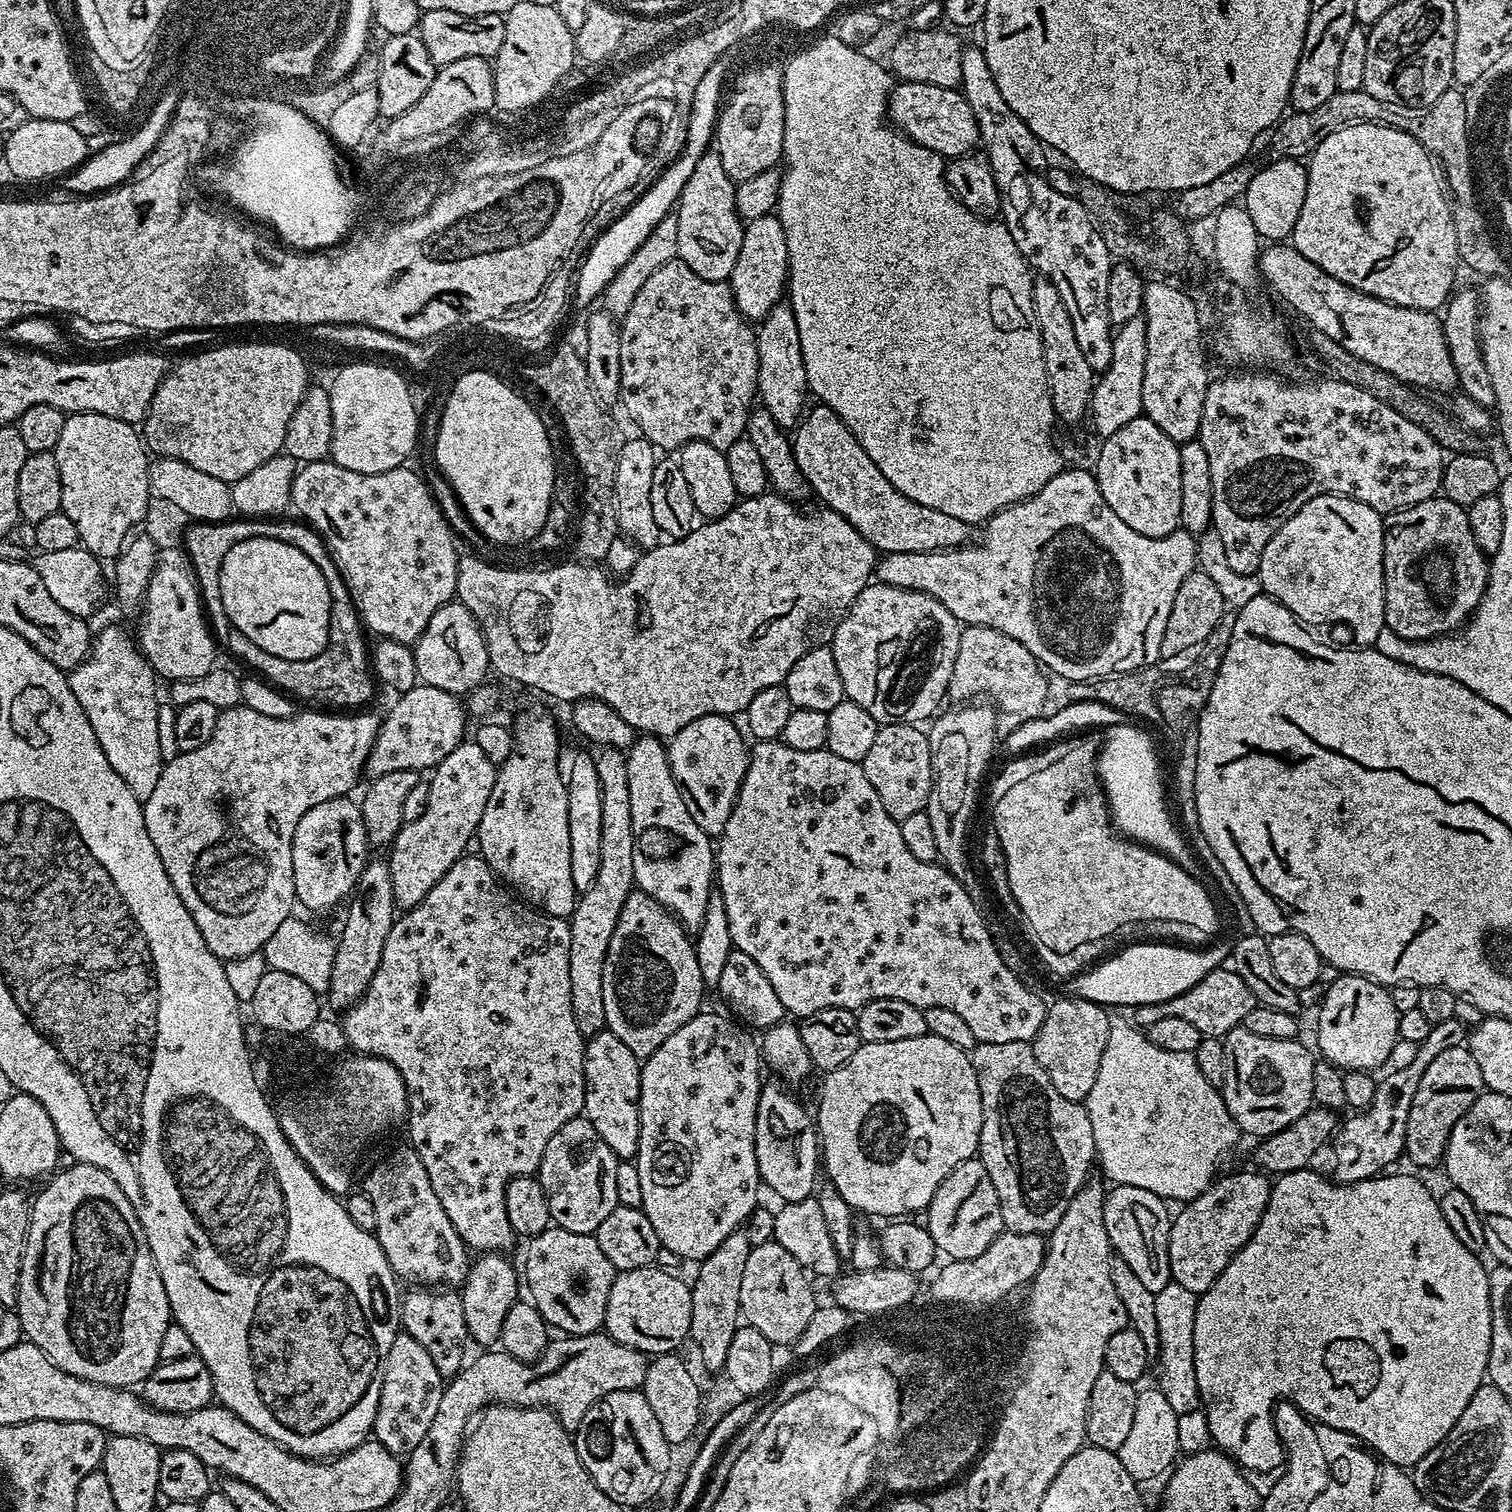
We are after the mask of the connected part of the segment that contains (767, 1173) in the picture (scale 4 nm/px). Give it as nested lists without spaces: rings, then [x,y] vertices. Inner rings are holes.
[[[765,1083],[756,1115],[756,1161],[760,1179],[781,1201],[807,1200],[817,1191],[818,1128],[808,1112],[791,1096],[783,1083]]]

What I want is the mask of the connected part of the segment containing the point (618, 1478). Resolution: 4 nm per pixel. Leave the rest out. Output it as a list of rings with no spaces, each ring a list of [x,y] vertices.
[[[618,1390],[606,1394],[590,1410],[586,1410],[586,1418],[576,1427],[574,1443],[578,1450],[578,1458],[582,1466],[590,1474],[590,1478],[614,1502],[625,1506],[644,1504],[652,1500],[660,1492],[668,1471],[672,1468],[673,1449],[662,1434],[662,1426],[658,1426],[658,1418],[654,1418],[654,1410],[650,1410],[650,1402],[646,1402],[643,1391]]]

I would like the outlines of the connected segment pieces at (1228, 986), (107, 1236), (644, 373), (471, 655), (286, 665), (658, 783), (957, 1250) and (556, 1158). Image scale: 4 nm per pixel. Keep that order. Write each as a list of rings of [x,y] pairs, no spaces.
[[[1221,966],[1206,974],[1192,989],[1178,994],[1177,997],[1162,1001],[1160,1004],[1137,1007],[1131,1013],[1133,1016],[1130,1016],[1130,1020],[1137,1028],[1146,1030],[1161,1018],[1183,1018],[1185,1022],[1191,1022],[1201,1037],[1223,1038],[1230,1029],[1241,1027],[1246,1014],[1250,1014],[1250,1010],[1254,1010],[1257,1006],[1258,1003],[1254,994],[1250,992],[1250,987],[1246,986],[1246,982],[1238,973],[1231,967]]]
[[[72,1162],[69,1165],[69,1168],[61,1167],[47,1181],[49,1184],[37,1194],[36,1200],[34,1196],[31,1201],[28,1237],[24,1243],[22,1274],[18,1282],[18,1302],[14,1311],[20,1318],[21,1333],[34,1346],[43,1350],[46,1358],[50,1358],[50,1362],[54,1362],[54,1366],[58,1366],[58,1370],[62,1370],[66,1374],[74,1374],[74,1378],[82,1378],[86,1382],[132,1390],[143,1385],[156,1365],[161,1363],[162,1338],[166,1335],[169,1324],[173,1323],[172,1307],[166,1298],[166,1286],[162,1286],[162,1278],[156,1269],[150,1246],[146,1242],[146,1234],[138,1222],[138,1214],[134,1214],[134,1206],[130,1202],[130,1198],[126,1198],[126,1194],[122,1194],[122,1186],[118,1186],[118,1182],[114,1182],[114,1178],[110,1178],[110,1174],[106,1170],[98,1170],[98,1166],[79,1162]]]
[[[678,258],[666,262],[666,266],[658,266],[654,274],[650,274],[650,279],[642,285],[642,290],[634,297],[634,302],[630,310],[619,321],[620,326],[620,349],[622,350],[622,382],[620,383],[619,403],[624,404],[630,419],[636,423],[636,428],[641,437],[649,440],[652,447],[657,450],[663,448],[673,448],[679,450],[690,442],[706,442],[715,448],[726,450],[734,442],[738,442],[747,433],[748,414],[754,407],[758,391],[758,346],[756,345],[756,334],[753,325],[744,319],[744,315],[738,310],[738,306],[732,297],[731,283],[723,280],[707,280],[698,278],[690,266],[686,266]]]
[[[459,602],[442,606],[435,612],[434,618],[430,618],[430,626],[426,626],[416,640],[414,651],[419,683],[448,691],[459,698],[464,696],[463,692],[471,694],[481,687],[485,683],[484,675],[490,672],[484,631],[474,614]]]
[[[332,555],[329,556],[314,556],[311,559],[320,570],[322,570],[323,577],[326,578],[327,585],[330,586],[331,594],[331,618],[330,618],[330,634],[328,635],[329,643],[344,644],[344,648],[336,648],[336,652],[329,652],[327,648],[324,648],[321,654],[316,655],[314,658],[308,659],[286,659],[275,657],[272,654],[262,650],[260,646],[255,645],[250,638],[246,637],[246,634],[241,632],[231,631],[226,641],[226,647],[246,665],[250,666],[254,670],[258,670],[263,677],[268,680],[269,683],[275,684],[282,692],[290,695],[299,700],[316,700],[317,705],[328,706],[324,704],[332,704],[334,706],[348,706],[347,709],[354,706],[357,708],[363,707],[374,694],[374,686],[376,687],[376,680],[371,670],[370,656],[368,648],[360,648],[361,644],[366,642],[366,636],[364,633],[363,623],[356,612],[356,608],[353,605],[350,598],[348,587],[345,584],[345,580],[341,576],[341,572],[338,571],[336,564],[332,560]]]
[[[637,735],[632,748],[626,752],[626,775],[630,782],[630,823],[634,825],[634,878],[635,887],[654,898],[671,912],[685,928],[699,929],[702,918],[706,918],[706,906],[714,894],[716,857],[714,844],[704,831],[690,818],[690,810],[676,785],[670,770],[668,749],[659,736]]]
[[[979,1158],[962,1162],[934,1190],[934,1198],[926,1209],[926,1227],[930,1238],[934,1238],[937,1249],[945,1252],[948,1260],[965,1260],[978,1258],[994,1238],[1005,1231],[1002,1218],[1002,1206],[998,1202],[998,1190],[994,1190],[994,1182],[990,1182],[990,1174],[986,1174],[986,1166]]]
[[[574,1117],[550,1142],[546,1142],[546,1154],[542,1154],[538,1179],[549,1203],[551,1223],[574,1234],[595,1234],[598,1226],[620,1204],[615,1154],[602,1142],[602,1134],[594,1130],[588,1117]]]

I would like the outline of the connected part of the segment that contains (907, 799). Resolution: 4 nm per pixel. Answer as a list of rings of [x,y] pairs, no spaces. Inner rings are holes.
[[[882,724],[863,760],[864,773],[878,794],[886,814],[902,821],[925,811],[932,789],[932,755],[928,733],[915,724]]]

